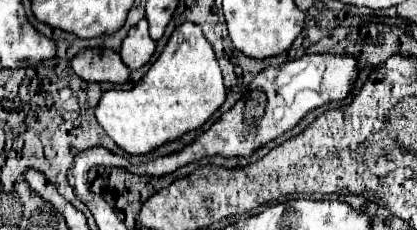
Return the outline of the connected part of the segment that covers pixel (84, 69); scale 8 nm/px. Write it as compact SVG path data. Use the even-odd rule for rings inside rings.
M106 48L82 50L70 64L76 76L80 76L84 82L124 84L130 76L130 70L122 62L120 54Z

